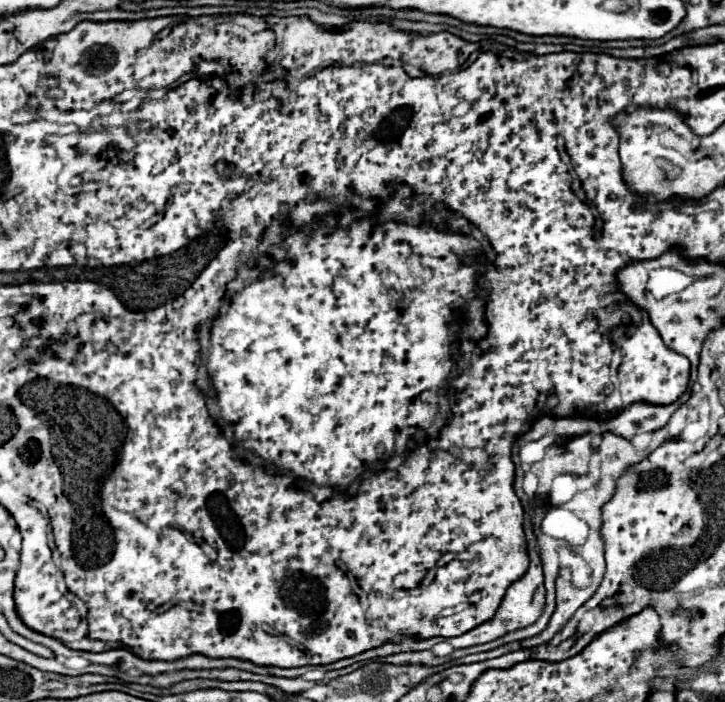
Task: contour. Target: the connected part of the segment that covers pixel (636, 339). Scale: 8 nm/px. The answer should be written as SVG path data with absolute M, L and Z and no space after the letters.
M644 320L640 327L632 331L630 339L626 339L622 345L622 355L624 355L624 361L618 369L618 377L620 377L620 393L622 393L624 407L632 403L670 405L688 389L690 361L684 355L664 345L660 333L654 329L652 323Z

